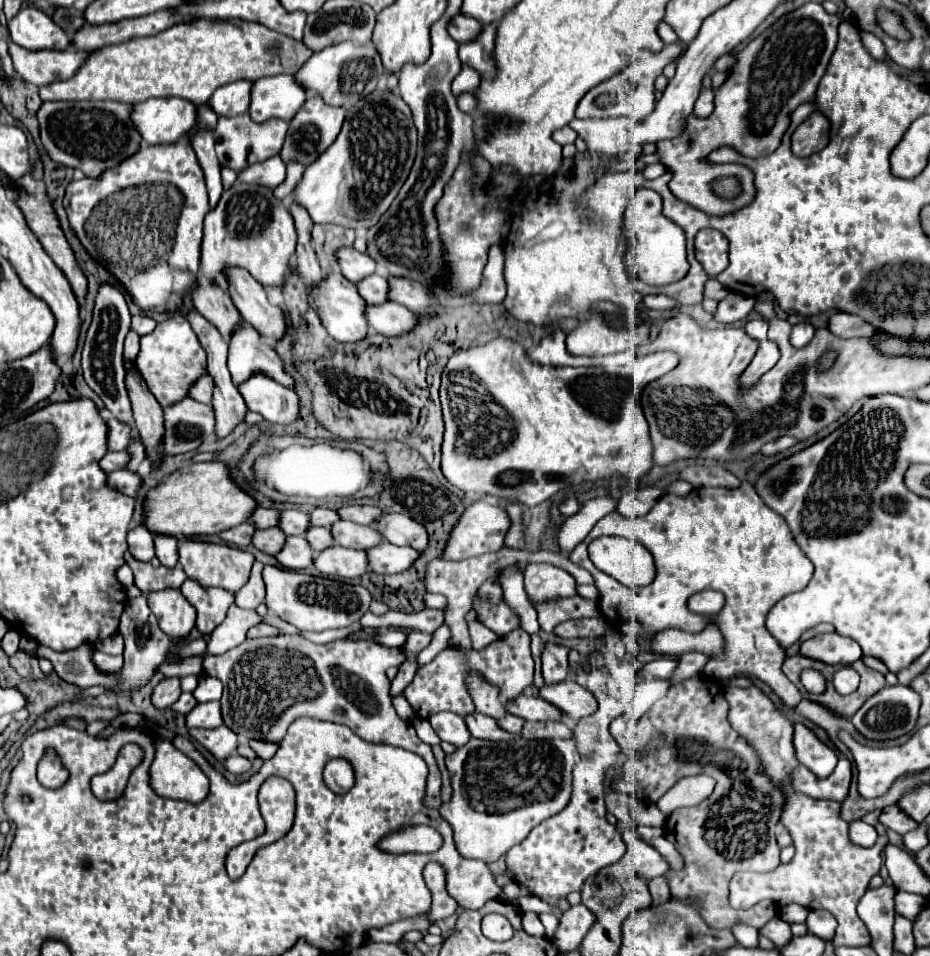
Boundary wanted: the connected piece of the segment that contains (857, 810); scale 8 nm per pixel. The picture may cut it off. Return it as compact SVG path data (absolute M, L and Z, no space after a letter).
M852 783L848 797L842 801L842 819L846 819L846 821L862 819L866 813L870 813L874 809L884 809L888 805L898 803L900 797L902 795L882 795L876 799L862 799L856 791L856 783Z

